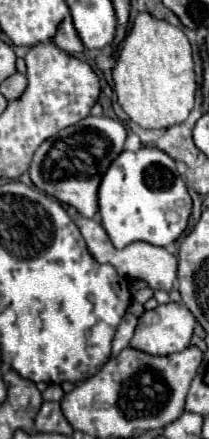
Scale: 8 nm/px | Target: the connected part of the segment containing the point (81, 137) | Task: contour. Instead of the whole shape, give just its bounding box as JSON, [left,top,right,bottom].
[28,116,126,218]

